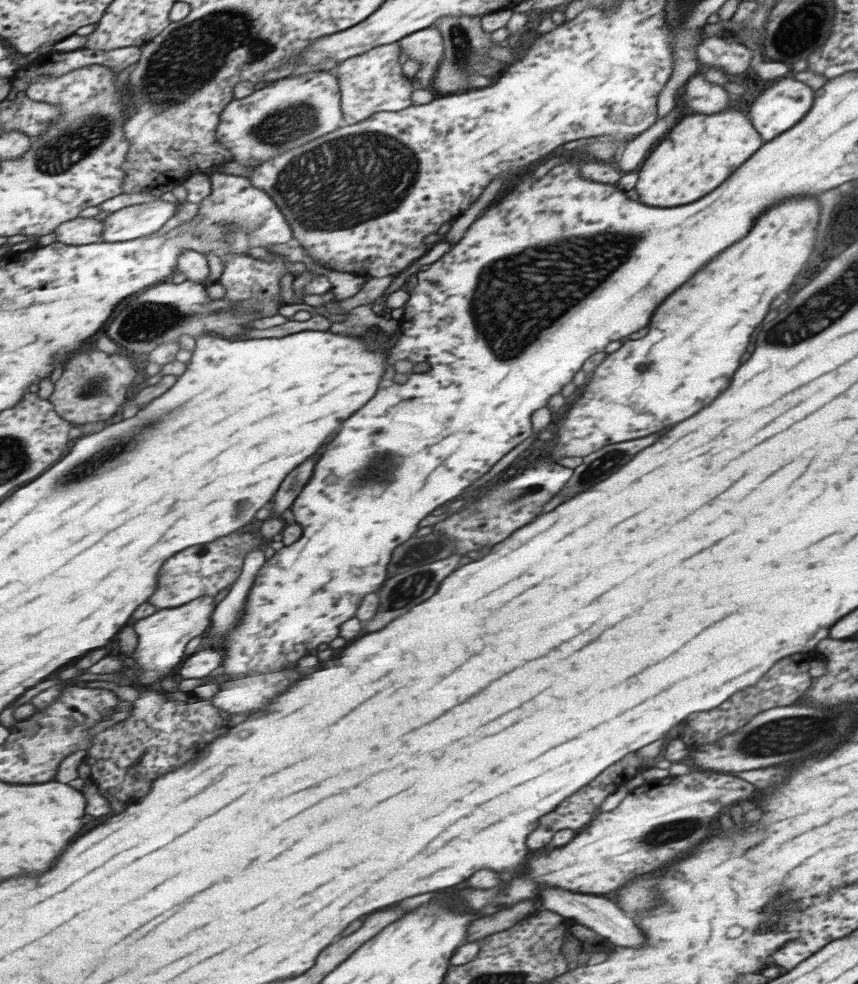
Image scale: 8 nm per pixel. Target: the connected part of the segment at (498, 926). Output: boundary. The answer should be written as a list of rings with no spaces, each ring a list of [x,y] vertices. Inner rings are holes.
[[[523,900],[521,904],[513,904],[511,908],[507,910],[501,910],[501,912],[495,912],[493,916],[485,916],[485,918],[479,918],[479,920],[473,920],[473,932],[469,932],[469,940],[465,942],[473,942],[473,940],[479,940],[479,938],[485,938],[489,934],[495,934],[495,932],[501,932],[501,930],[507,930],[509,926],[515,924],[515,920],[527,916],[529,912],[535,910],[535,904],[539,906],[539,900]]]

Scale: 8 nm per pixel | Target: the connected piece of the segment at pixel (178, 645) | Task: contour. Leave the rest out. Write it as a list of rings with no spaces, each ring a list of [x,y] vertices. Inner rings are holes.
[[[203,596],[201,600],[193,600],[191,604],[185,604],[181,608],[167,608],[159,610],[157,614],[139,620],[135,624],[135,630],[139,632],[139,646],[133,652],[133,658],[137,660],[137,674],[135,680],[143,688],[155,688],[177,664],[183,662],[187,656],[187,644],[195,638],[207,632],[211,624],[211,614],[217,609],[214,596]]]

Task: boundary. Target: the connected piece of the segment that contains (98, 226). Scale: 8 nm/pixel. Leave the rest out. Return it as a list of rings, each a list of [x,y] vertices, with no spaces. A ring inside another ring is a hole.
[[[77,217],[75,220],[63,223],[57,227],[54,234],[57,242],[69,245],[84,245],[89,243],[100,243],[103,240],[103,221],[95,218]]]

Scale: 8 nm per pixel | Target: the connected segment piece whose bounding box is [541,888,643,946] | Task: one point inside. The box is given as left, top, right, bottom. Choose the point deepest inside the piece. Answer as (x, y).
(597, 914)

